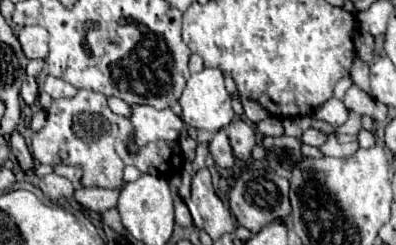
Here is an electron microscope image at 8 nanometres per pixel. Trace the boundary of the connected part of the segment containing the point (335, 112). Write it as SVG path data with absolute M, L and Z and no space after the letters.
M331 98L323 108L319 108L313 118L319 118L328 122L334 127L339 127L342 123L342 118L347 116L347 108L344 106L343 102L338 98Z

